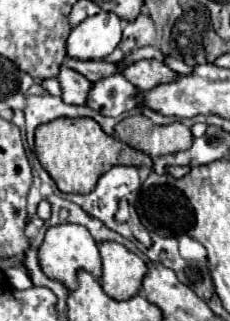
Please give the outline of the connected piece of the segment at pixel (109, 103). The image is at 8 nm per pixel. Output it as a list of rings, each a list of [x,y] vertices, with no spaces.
[[[115,75],[107,77],[107,81],[93,83],[87,105],[93,111],[99,111],[101,115],[117,117],[125,111],[141,107],[143,97],[141,91],[131,81],[127,81],[123,75]]]

